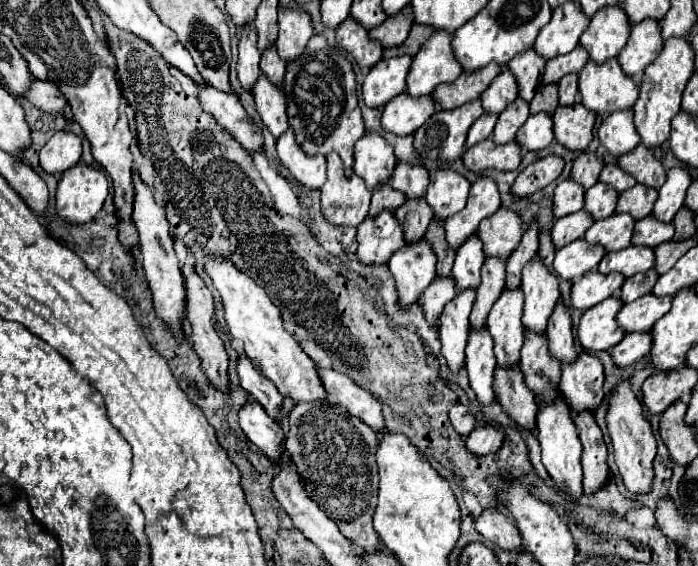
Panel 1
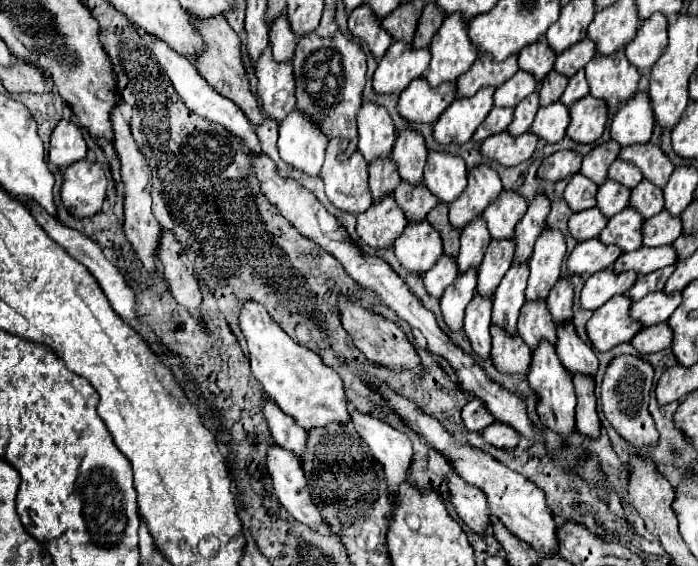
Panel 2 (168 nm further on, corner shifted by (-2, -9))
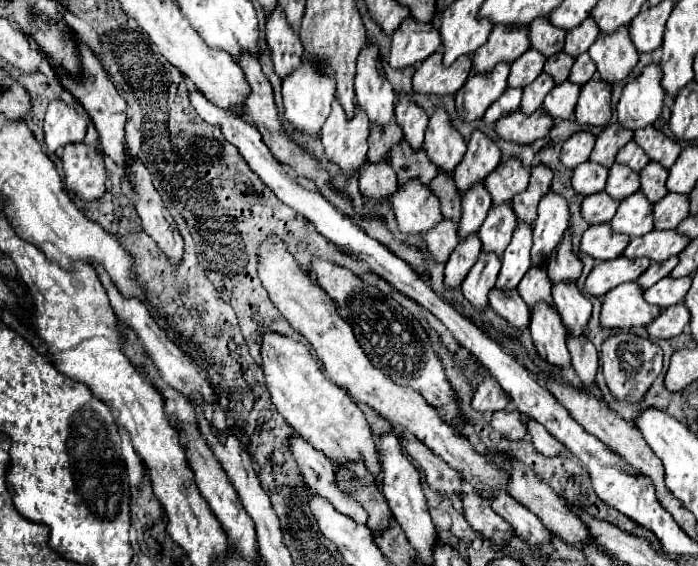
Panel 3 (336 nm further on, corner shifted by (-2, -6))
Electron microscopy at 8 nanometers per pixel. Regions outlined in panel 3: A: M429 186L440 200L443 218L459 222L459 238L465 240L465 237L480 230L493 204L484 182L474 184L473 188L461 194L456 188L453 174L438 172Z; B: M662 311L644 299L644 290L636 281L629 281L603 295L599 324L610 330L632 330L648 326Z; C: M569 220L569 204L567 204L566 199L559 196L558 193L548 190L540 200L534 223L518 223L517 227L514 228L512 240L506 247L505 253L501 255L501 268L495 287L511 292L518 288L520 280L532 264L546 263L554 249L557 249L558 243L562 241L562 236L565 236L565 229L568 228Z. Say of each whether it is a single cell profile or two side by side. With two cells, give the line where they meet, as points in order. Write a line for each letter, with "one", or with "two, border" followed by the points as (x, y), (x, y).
A: two, border (461, 194), (460, 208), (459, 221)
B: one
C: two, border (533, 224), (530, 249), (530, 260), (533, 263)

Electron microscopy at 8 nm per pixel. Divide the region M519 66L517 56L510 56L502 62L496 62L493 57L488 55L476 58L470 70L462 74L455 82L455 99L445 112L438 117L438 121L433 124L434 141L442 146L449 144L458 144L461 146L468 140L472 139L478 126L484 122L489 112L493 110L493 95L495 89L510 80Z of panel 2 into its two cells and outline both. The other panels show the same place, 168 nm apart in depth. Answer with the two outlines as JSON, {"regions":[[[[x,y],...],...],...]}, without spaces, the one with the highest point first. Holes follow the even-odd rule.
{"regions":[[[[478,55],[470,70],[456,80],[455,99],[470,98],[481,88],[498,89],[507,80],[510,80],[518,69],[517,56],[510,56],[502,62],[496,62],[488,55]]],[[[481,88],[470,98],[454,99],[433,124],[434,141],[442,146],[461,146],[472,139],[478,126],[493,110],[494,88]]]]}

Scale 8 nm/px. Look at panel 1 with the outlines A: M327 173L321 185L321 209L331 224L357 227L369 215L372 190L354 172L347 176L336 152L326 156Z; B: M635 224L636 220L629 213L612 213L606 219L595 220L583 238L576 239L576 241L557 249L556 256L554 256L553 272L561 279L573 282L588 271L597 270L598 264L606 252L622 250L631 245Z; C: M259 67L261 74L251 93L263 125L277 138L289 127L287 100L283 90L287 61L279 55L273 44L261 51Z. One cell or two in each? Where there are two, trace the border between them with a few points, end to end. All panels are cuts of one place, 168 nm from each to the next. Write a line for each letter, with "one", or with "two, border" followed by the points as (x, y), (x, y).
A: one
B: two, border (583, 237), (587, 242), (601, 244), (606, 251)
C: two, border (261, 72), (272, 80), (282, 86)

